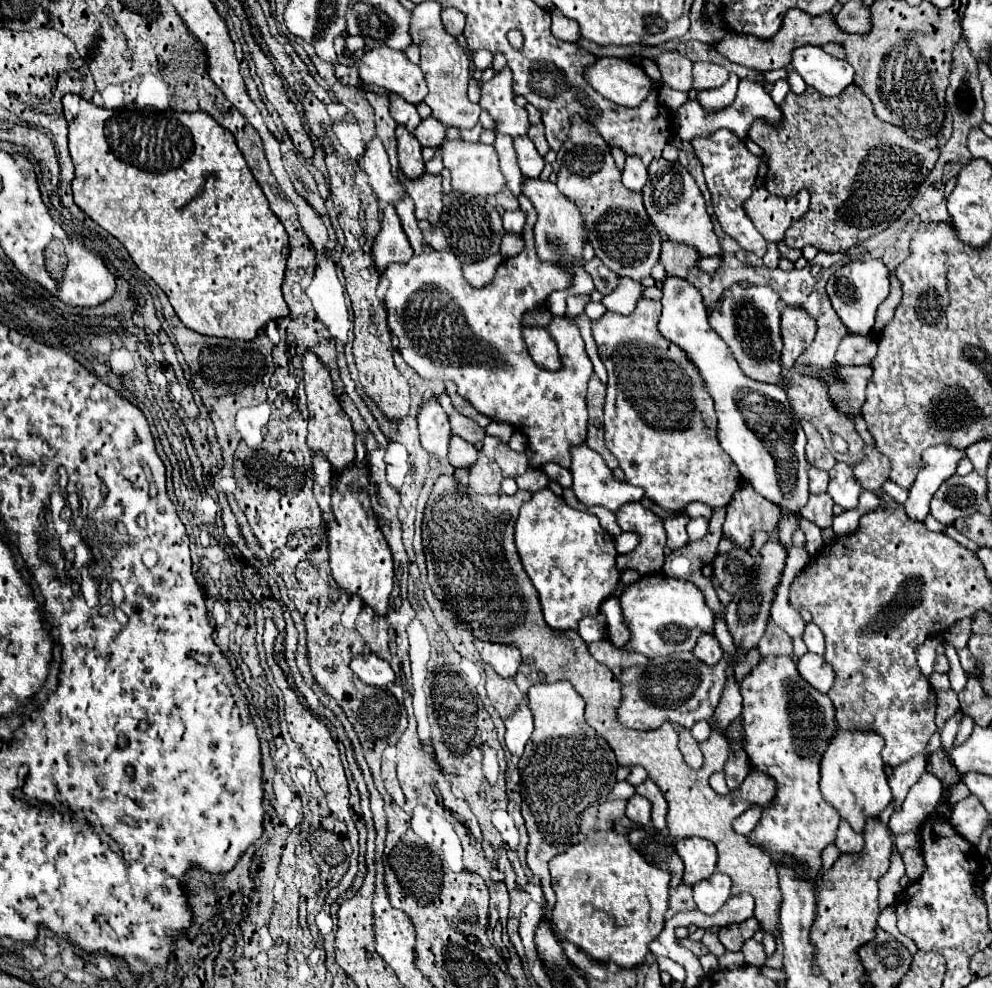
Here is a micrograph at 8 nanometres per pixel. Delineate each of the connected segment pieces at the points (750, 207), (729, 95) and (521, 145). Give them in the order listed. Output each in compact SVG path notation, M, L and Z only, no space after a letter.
M759 177L752 195L745 201L745 213L767 241L783 241L789 225L807 211L809 193L803 189L795 197L775 197Z
M731 73L731 75L729 75L729 81L727 81L723 87L699 91L697 101L699 101L705 109L709 109L709 111L725 109L727 105L733 103L735 93L737 93L737 85L739 85L739 77L737 77L735 73Z
M515 137L515 151L521 173L529 177L539 177L545 167L545 159L537 153L533 141L529 137Z

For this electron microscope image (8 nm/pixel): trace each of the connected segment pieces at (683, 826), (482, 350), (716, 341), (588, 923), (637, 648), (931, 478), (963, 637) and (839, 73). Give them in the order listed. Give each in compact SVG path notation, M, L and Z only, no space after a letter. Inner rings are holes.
M441 475L435 485L433 491L427 499L425 505L425 515L423 515L423 551L425 551L425 561L427 561L427 579L429 585L435 593L435 597L459 619L459 623L463 623L477 639L483 641L495 641L495 643L511 643L517 645L521 649L523 655L523 663L525 667L521 667L519 675L515 677L519 691L525 695L527 689L535 683L555 683L555 681L569 681L573 685L573 689L585 699L585 721L601 735L605 737L605 741L611 745L611 749L617 755L617 763L619 765L641 765L649 777L659 785L659 789L663 791L667 803L669 803L669 813L667 813L667 825L669 825L669 833L677 839L689 839L689 837L701 837L711 841L717 847L717 869L727 873L733 879L733 887L731 887L731 895L739 895L739 893L751 893L755 899L755 917L759 919L759 923L763 925L765 933L771 933L777 937L776 951L766 959L765 964L775 969L783 969L783 945L781 941L781 932L779 930L779 903L781 903L781 893L779 893L779 877L777 877L777 869L773 865L773 859L767 853L761 853L761 849L749 845L745 841L745 835L739 835L733 831L731 823L737 815L741 815L743 811L747 811L753 805L767 805L775 793L773 783L769 781L769 777L765 777L763 773L751 771L747 781L743 781L743 785L737 791L729 791L727 795L717 795L711 787L709 787L709 775L713 775L715 771L723 771L723 765L729 757L729 745L727 741L713 731L713 739L707 741L707 757L705 757L705 765L695 771L691 767L687 767L685 761L681 761L679 755L679 747L677 747L677 733L673 729L673 725L663 725L657 731L635 731L635 729L625 729L619 721L617 721L617 705L621 703L621 687L617 677L605 667L601 665L595 657L591 657L587 653L587 645L585 641L579 637L577 631L553 631L545 625L543 617L541 617L541 605L537 605L537 591L533 589L521 559L517 557L517 549L513 543L513 531L515 531L515 521L519 515L519 509L525 501L529 501L531 493L529 491L517 491L515 495L505 495L505 493L495 493L495 495L479 495L479 493L467 493L463 491L457 481L451 475Z
M405 193L403 199L397 201L397 213L401 217L401 225L409 237L409 243L413 247L413 257L403 263L391 263L383 271L383 277L389 279L389 291L385 295L385 305L389 313L389 327L399 337L399 351L409 367L413 367L421 377L425 379L441 379L441 381L455 381L457 393L467 399L477 411L483 415L513 425L517 431L527 435L531 459L529 467L541 469L543 463L559 463L561 467L569 467L571 455L569 447L579 445L585 441L587 435L587 383L593 375L593 363L589 361L585 353L585 343L579 335L579 329L575 323L567 317L553 317L549 323L549 333L559 345L559 353L563 357L563 369L559 371L547 371L535 365L535 361L529 357L529 351L525 349L525 341L521 337L521 319L527 311L535 307L545 307L545 301L549 293L555 289L565 289L573 285L573 269L567 269L559 263L541 261L535 251L535 239L533 239L533 225L537 223L537 211L533 209L531 201L525 195L519 195L521 209L527 213L527 223L523 229L525 249L505 259L495 275L493 281L481 289L471 287L467 279L463 277L461 263L451 251L435 251L431 245L423 241L423 235L417 227L417 219L413 215L413 199Z
M667 275L661 291L663 313L659 331L665 339L681 347L687 359L699 371L703 385L715 403L715 413L719 419L717 439L737 463L739 473L753 485L753 489L757 489L757 493L781 507L783 517L779 521L779 539L789 547L791 533L799 527L797 519L789 515L789 509L799 511L809 495L809 463L805 457L805 433L799 417L791 409L783 387L755 381L739 369L731 349L711 329L703 297L695 285L683 277Z
M613 829L593 833L583 843L571 845L565 853L555 855L553 861L549 861L549 871L553 877L553 891L557 895L557 903L553 907L555 935L569 939L575 947L601 963L611 961L625 969L639 967L645 961L649 943L663 931L671 873L647 863L631 847L627 835L615 833Z
M665 573L643 575L637 583L633 583L621 595L621 609L625 623L631 629L631 641L623 649L643 653L649 659L679 651L693 651L701 633L713 635L715 617L705 605L701 591L691 581L667 577Z
M947 443L933 445L923 453L923 467L911 485L911 495L905 503L905 511L909 517L923 521L929 513L929 503L933 499L935 489L941 485L941 481L955 475L957 463L965 457L963 449L955 449Z
M961 619L961 621L957 621L943 637L945 637L949 643L953 643L955 649L967 647L967 641L969 641L969 637L971 637L971 619Z
M815 45L797 47L793 51L791 65L807 85L829 97L839 95L847 85L853 83L853 67Z

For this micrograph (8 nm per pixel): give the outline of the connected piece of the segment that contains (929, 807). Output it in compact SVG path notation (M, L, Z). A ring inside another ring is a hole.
M925 771L919 781L909 789L907 799L903 803L903 809L899 813L891 815L889 827L895 835L917 831L921 823L933 815L933 811L939 807L941 801L941 781Z

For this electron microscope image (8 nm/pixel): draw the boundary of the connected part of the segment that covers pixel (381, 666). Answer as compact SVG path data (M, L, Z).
M373 653L357 655L351 661L351 669L363 683L369 683L375 687L385 687L395 681L395 673L393 673L391 665Z

